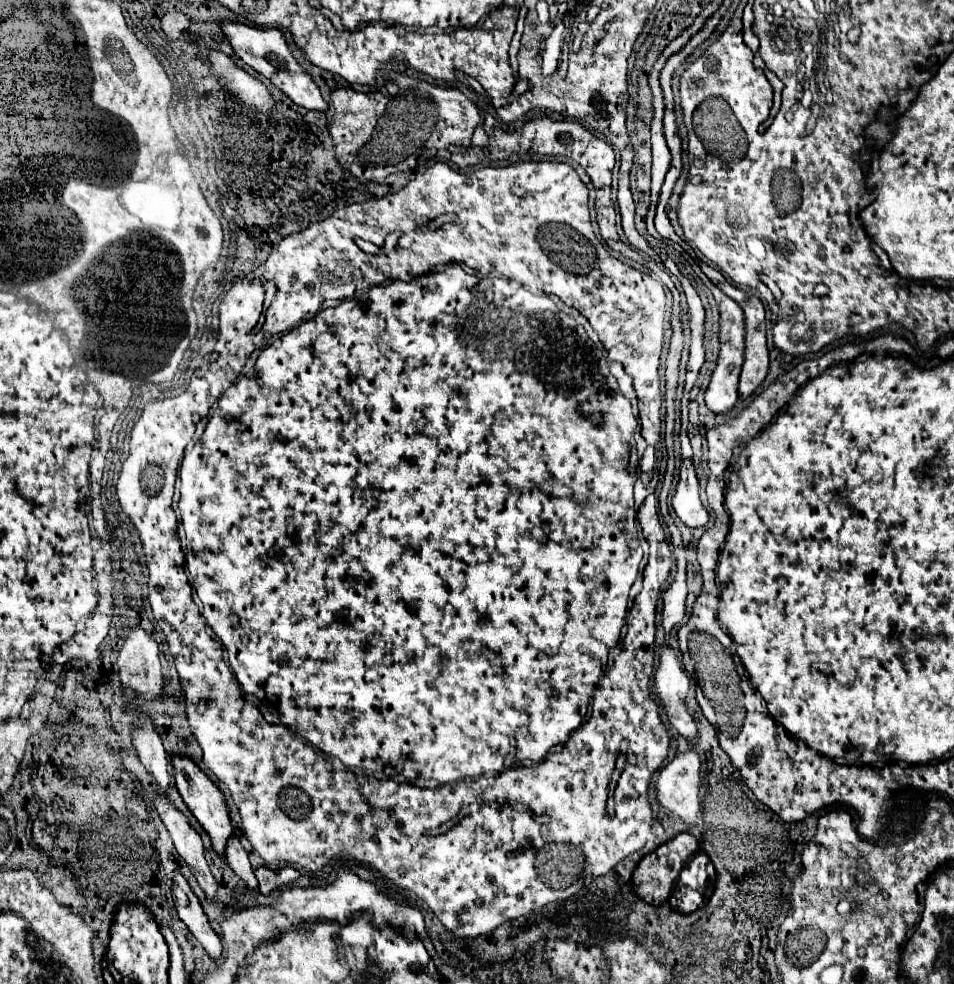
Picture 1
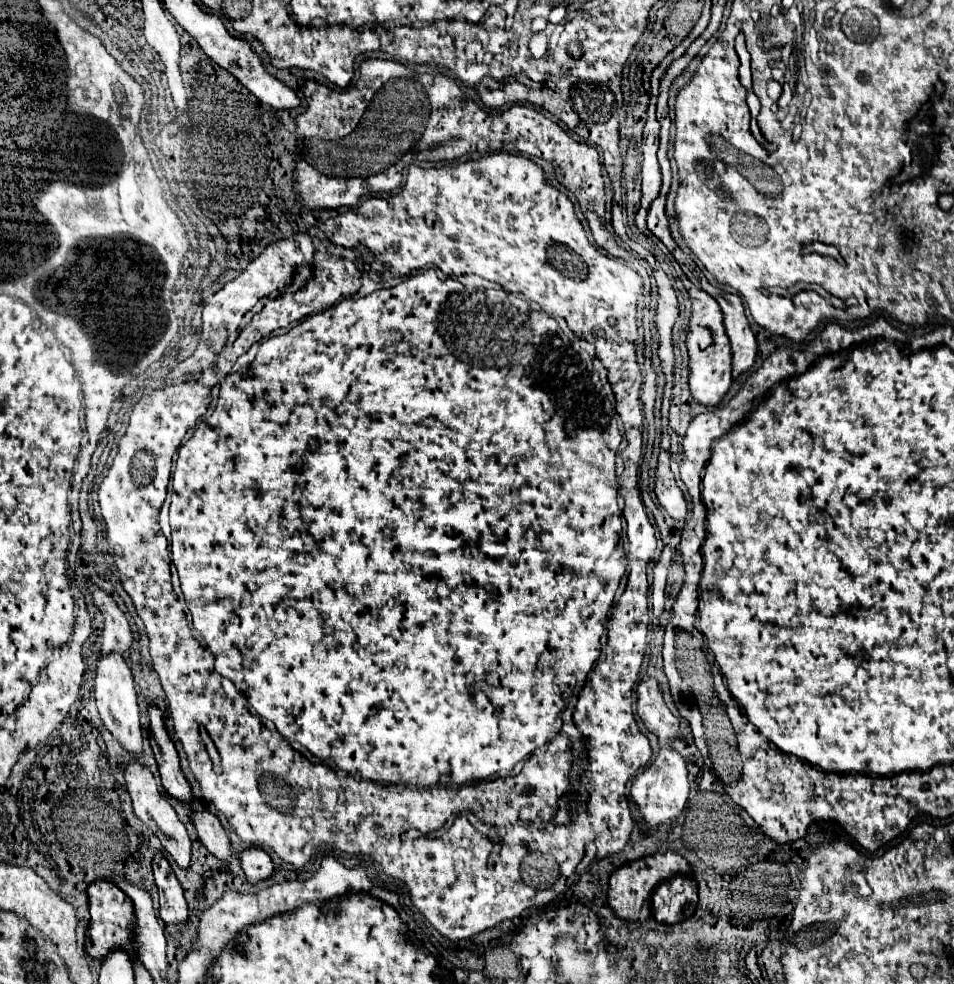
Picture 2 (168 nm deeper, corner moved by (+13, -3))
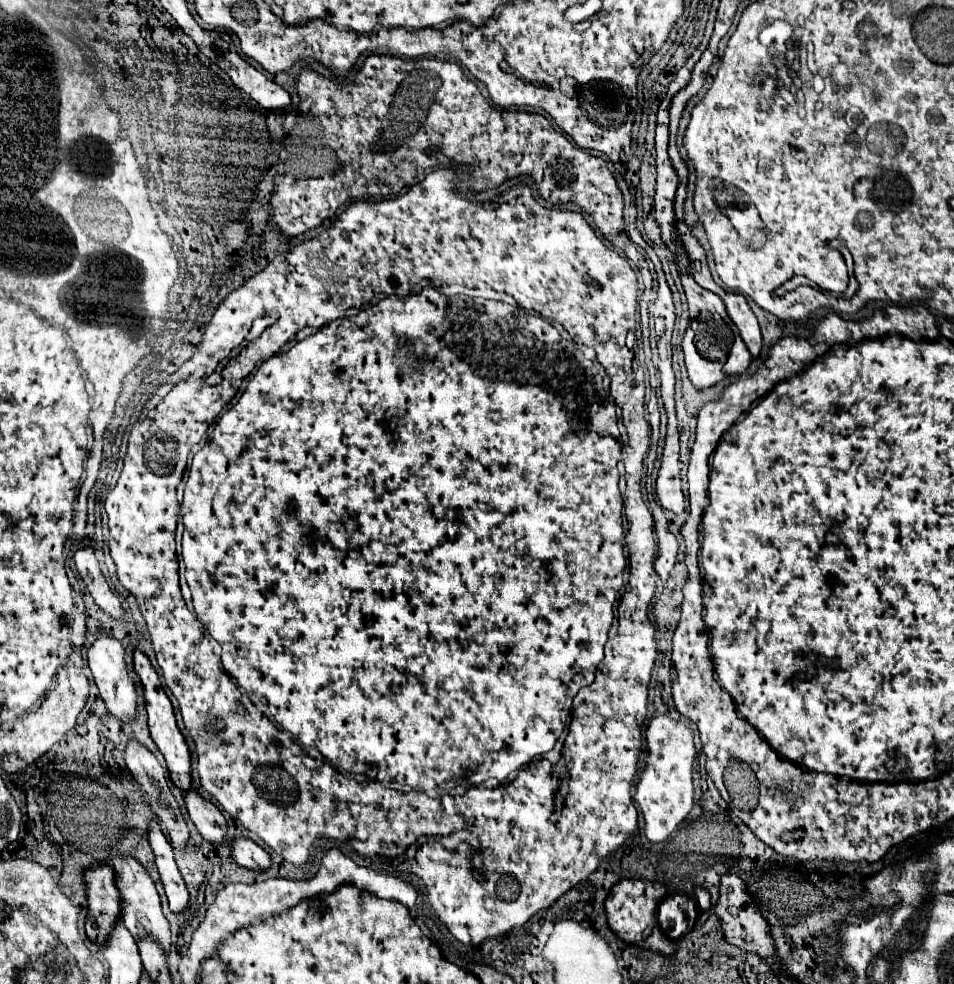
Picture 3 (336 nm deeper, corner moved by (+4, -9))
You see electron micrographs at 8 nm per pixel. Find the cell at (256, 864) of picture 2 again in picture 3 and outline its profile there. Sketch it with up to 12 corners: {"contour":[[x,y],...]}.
{"contour":[[245,836],[231,838],[231,858],[249,870],[271,866],[267,850]]}

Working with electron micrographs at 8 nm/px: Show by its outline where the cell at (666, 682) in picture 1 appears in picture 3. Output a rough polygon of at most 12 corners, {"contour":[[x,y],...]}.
{"contour":[[657,714],[635,800],[649,842],[694,805],[691,730]]}

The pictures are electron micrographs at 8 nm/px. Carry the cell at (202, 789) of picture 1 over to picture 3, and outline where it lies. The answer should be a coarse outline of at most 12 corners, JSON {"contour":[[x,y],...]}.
{"contour":[[139,648],[133,668],[143,684],[149,732],[173,784],[191,788],[191,754],[173,706]]}

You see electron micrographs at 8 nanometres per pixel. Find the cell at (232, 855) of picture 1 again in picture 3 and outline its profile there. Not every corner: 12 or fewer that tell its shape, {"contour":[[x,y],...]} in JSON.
{"contour":[[193,790],[187,812],[201,836],[221,844],[227,822],[221,810]]}

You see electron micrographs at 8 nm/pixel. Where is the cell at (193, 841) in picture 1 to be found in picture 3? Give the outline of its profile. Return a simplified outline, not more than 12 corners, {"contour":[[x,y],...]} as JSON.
{"contour":[[129,740],[125,762],[141,784],[171,844],[183,848],[189,830],[157,758]]}

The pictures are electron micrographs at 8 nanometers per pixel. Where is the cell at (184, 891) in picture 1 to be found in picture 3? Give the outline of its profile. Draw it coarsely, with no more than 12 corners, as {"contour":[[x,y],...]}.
{"contour":[[155,820],[147,838],[161,884],[173,912],[189,904],[187,886],[175,864],[173,848]]}

